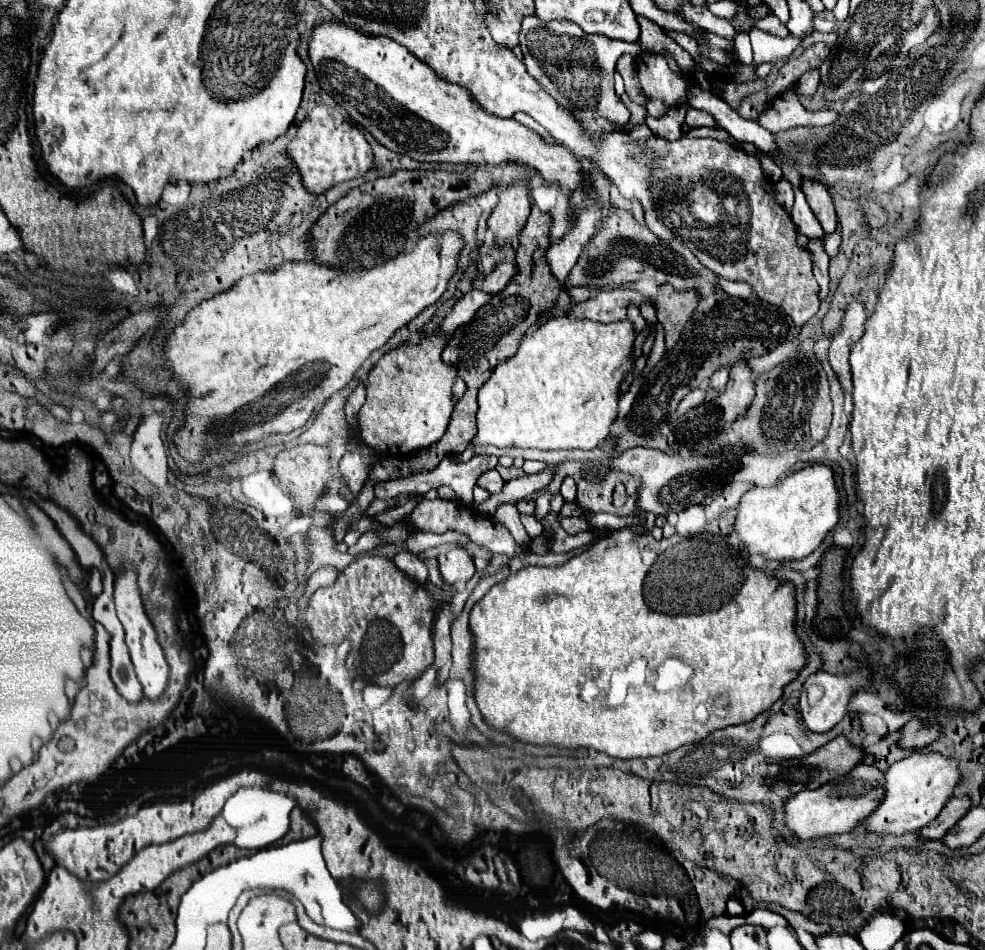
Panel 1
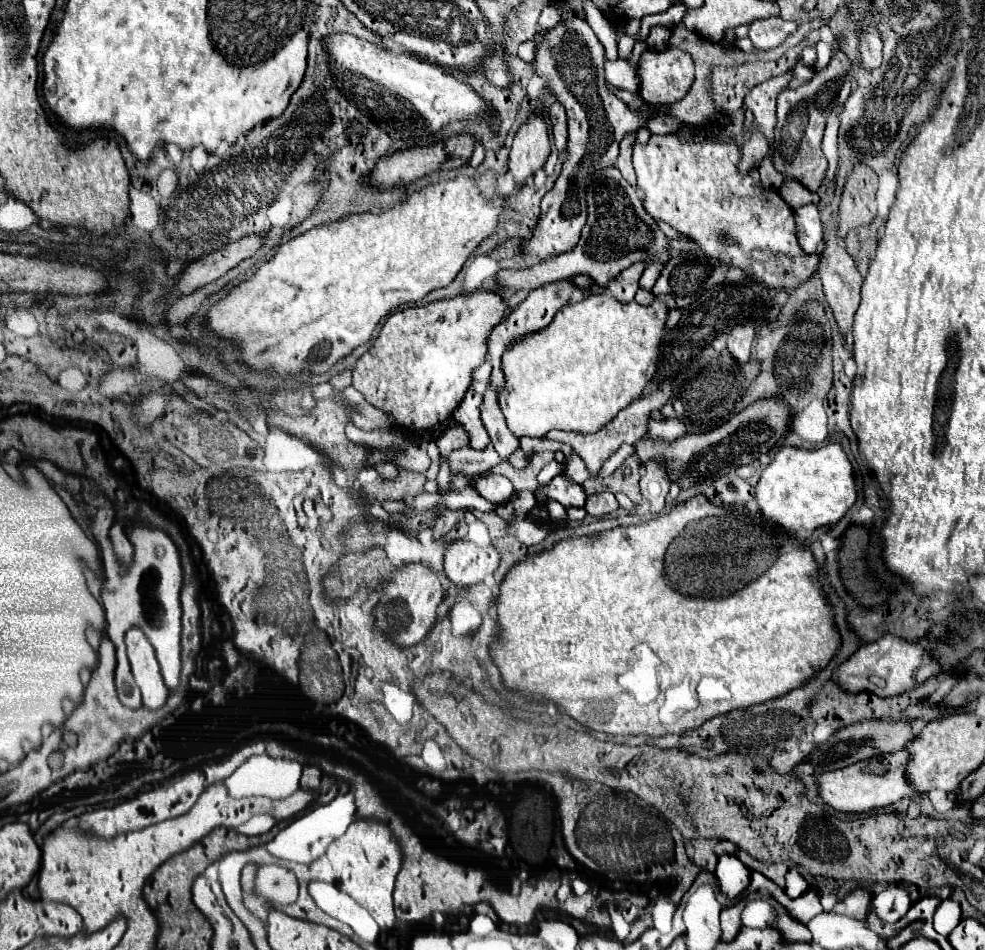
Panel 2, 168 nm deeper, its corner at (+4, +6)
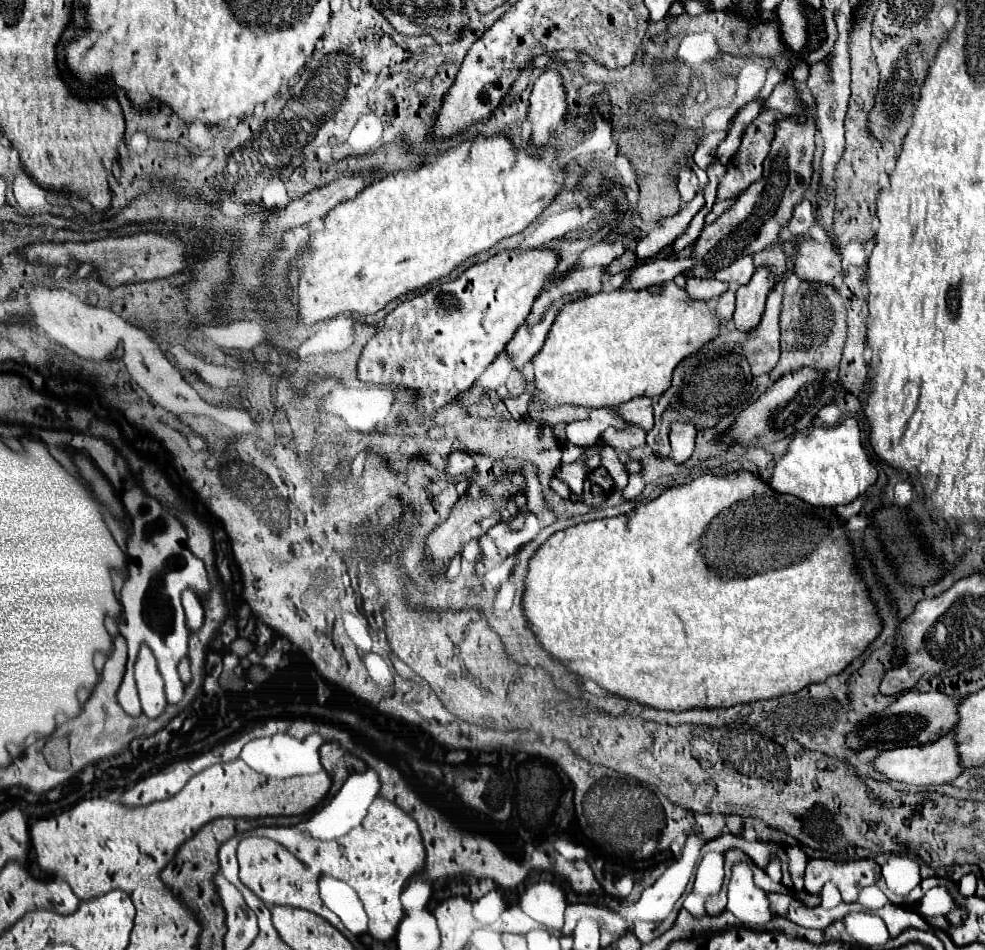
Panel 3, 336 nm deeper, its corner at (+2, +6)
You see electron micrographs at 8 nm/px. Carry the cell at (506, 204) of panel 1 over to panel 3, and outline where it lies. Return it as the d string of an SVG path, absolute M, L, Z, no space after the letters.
M543 72L531 90L527 114L527 120L531 122L531 142L535 148L543 148L551 142L551 136L563 122L565 110L565 90L561 86L559 72Z

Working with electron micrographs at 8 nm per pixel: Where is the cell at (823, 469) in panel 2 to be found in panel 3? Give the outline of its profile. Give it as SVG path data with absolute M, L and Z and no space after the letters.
M847 418L833 428L813 428L811 432L797 434L785 456L777 460L769 486L777 494L801 498L813 508L835 508L857 500L875 480L877 470L861 446L859 426L853 418Z

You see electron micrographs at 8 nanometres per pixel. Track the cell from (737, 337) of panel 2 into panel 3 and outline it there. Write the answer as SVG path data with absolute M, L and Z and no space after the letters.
M759 268L751 282L737 290L737 308L733 314L735 328L741 332L753 332L757 322L761 322L761 314L765 310L765 300L769 294L767 268Z

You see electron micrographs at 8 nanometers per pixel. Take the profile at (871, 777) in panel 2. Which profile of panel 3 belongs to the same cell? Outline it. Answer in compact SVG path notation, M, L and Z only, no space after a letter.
M943 736L937 742L929 742L929 744L903 746L903 748L881 752L873 760L873 768L885 780L901 782L905 786L919 786L919 788L927 788L933 784L947 784L947 782L953 782L961 774L961 768L957 762L957 744L949 736Z

